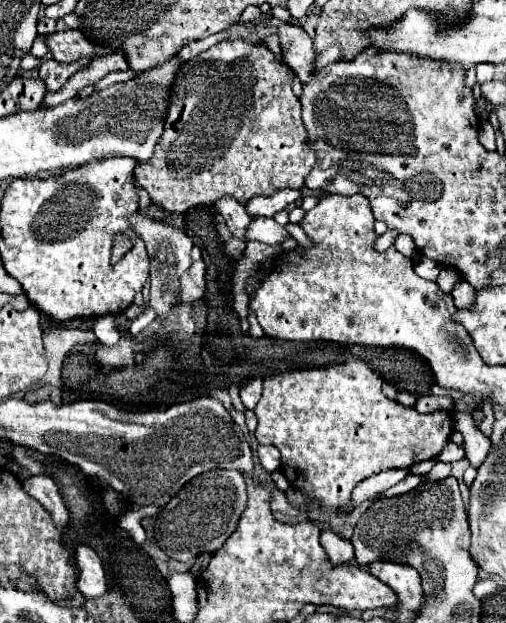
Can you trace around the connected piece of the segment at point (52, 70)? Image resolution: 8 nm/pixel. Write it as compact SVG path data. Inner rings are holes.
M81 58L77 62L71 64L59 64L55 60L43 60L39 66L39 78L45 82L45 90L47 92L57 92L65 86L65 80L69 80L69 76L73 76L79 68L87 66L91 62L91 58Z

